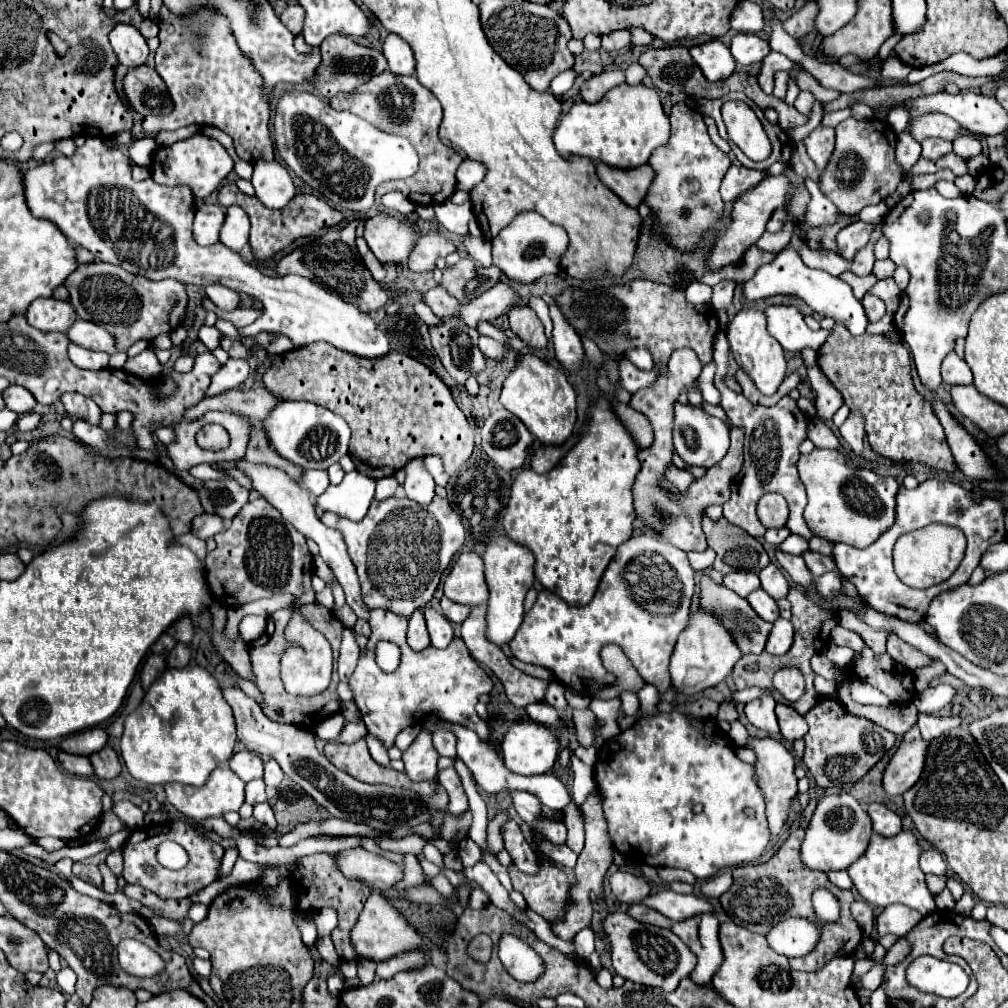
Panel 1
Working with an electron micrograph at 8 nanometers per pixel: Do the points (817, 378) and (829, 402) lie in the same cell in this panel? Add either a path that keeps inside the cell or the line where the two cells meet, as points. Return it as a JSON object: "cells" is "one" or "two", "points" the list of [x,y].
{"cells":"one","points":[[834,401]]}

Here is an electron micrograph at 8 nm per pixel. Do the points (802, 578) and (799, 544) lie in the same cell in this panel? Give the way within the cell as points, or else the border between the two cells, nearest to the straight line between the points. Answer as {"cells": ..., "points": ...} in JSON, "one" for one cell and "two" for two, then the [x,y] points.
{"cells":"two","points":[[778,547],[781,550],[788,552],[789,554],[794,554],[797,556],[802,555]]}

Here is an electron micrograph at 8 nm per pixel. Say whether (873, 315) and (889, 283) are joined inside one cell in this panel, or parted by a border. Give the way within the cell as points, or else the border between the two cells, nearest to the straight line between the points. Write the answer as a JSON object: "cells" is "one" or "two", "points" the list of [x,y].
{"cells":"two","points":[[870,293],[873,293],[875,296],[878,296],[879,298],[881,298],[881,300],[883,300],[883,302],[886,304],[886,313]]}

